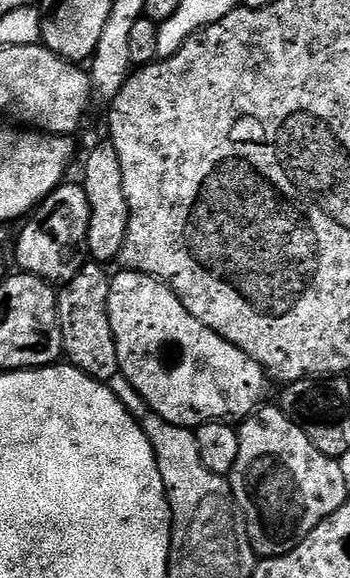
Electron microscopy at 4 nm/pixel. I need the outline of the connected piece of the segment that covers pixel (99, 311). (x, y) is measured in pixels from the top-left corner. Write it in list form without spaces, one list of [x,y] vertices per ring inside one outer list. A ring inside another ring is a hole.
[[[87,262],[58,292],[58,321],[62,331],[62,351],[74,367],[88,374],[93,380],[109,382],[119,375],[116,342],[108,314],[108,294],[111,273],[106,273],[101,263]]]

